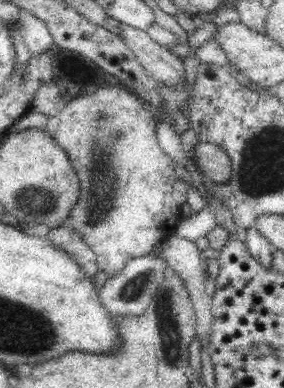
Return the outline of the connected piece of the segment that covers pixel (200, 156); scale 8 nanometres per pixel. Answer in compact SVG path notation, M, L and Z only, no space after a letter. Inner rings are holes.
M199 142L194 146L195 161L202 173L216 184L226 183L231 176L231 161L229 155L218 145Z

